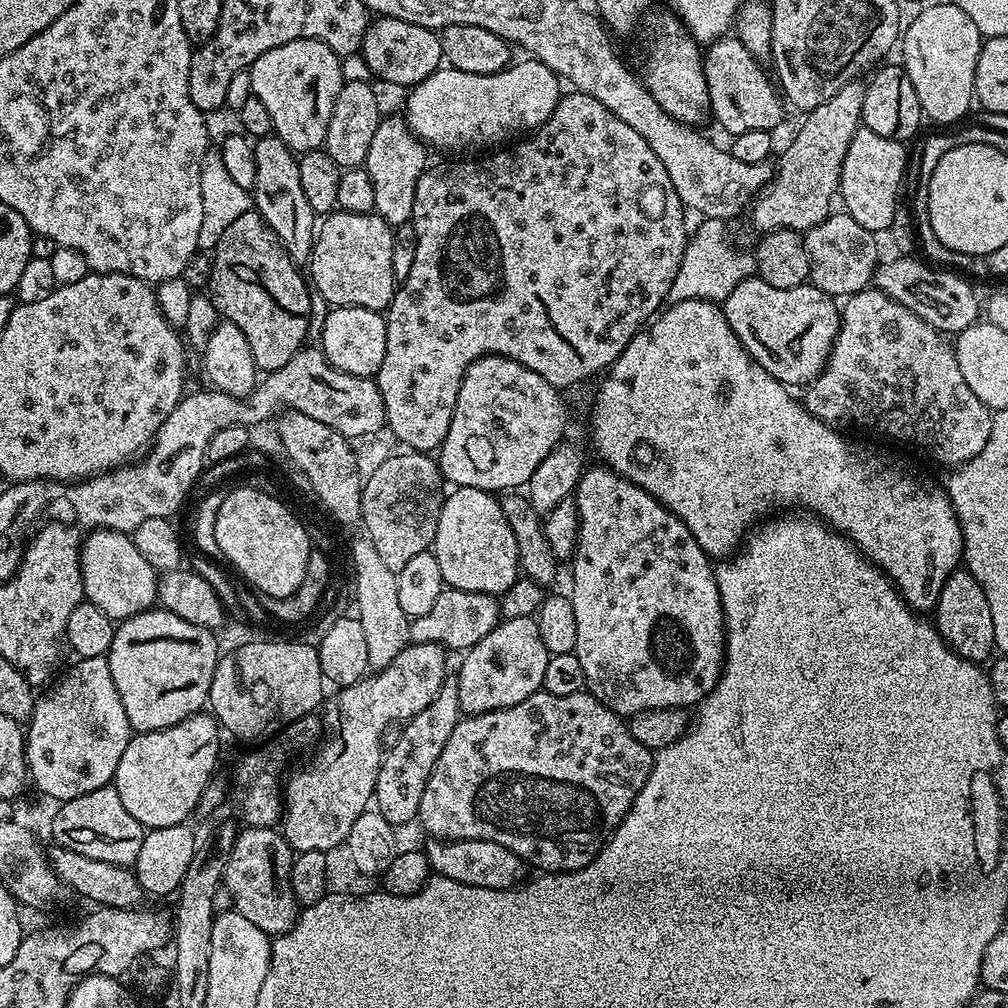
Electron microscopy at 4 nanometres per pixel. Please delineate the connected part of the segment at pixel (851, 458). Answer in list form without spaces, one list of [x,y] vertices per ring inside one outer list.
[[[708,300],[669,303],[651,323],[637,332],[635,338],[626,346],[626,350],[622,350],[620,357],[612,363],[611,368],[607,369],[606,375],[600,382],[600,393],[597,394],[596,405],[592,408],[592,444],[596,447],[597,454],[605,460],[601,461],[617,476],[634,482],[639,488],[651,494],[659,504],[665,504],[687,526],[698,546],[702,546],[702,550],[709,558],[731,557],[741,547],[742,541],[753,527],[751,524],[759,516],[764,516],[775,508],[788,508],[784,510],[807,510],[819,517],[829,528],[839,532],[841,536],[847,536],[865,560],[875,564],[887,575],[892,587],[899,592],[908,607],[917,613],[928,614],[935,609],[936,600],[940,596],[946,578],[950,578],[950,574],[961,567],[964,535],[947,491],[941,485],[939,488],[934,481],[919,476],[914,469],[908,468],[906,461],[899,460],[888,452],[875,452],[864,444],[855,444],[854,441],[844,437],[847,435],[843,431],[823,424],[817,416],[810,414],[797,397],[795,400],[788,393],[791,392],[789,385],[775,380],[744,349],[742,342],[738,342],[734,330],[730,330],[730,322],[726,322],[724,309],[719,303]]]

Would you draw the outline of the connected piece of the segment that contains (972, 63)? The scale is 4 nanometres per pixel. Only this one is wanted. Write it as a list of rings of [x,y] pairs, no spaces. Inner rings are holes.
[[[955,2],[948,4],[932,4],[929,8],[924,8],[912,21],[907,21],[906,27],[902,32],[902,48],[904,44],[904,60],[902,67],[914,82],[914,94],[918,94],[920,111],[925,117],[928,116],[936,123],[936,126],[952,126],[968,112],[968,107],[973,107],[974,93],[974,74],[978,66],[978,54],[982,37],[978,26],[970,22],[970,14],[962,10]]]

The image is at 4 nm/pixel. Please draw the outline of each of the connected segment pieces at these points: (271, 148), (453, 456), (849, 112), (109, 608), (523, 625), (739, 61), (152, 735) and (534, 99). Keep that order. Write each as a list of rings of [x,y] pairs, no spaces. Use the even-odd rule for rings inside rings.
[[[261,136],[255,141],[253,150],[254,162],[257,163],[257,182],[251,195],[254,197],[255,211],[274,230],[282,242],[286,254],[298,266],[304,266],[312,259],[312,241],[318,231],[318,213],[306,202],[302,194],[302,174],[297,153],[291,152],[277,136]]]
[[[505,356],[474,361],[466,370],[450,430],[438,449],[440,475],[457,488],[481,488],[493,494],[527,485],[536,467],[557,451],[556,443],[564,436],[568,412],[560,396],[546,378]]]
[[[853,82],[805,115],[807,118],[794,140],[783,150],[774,177],[753,201],[750,213],[758,231],[786,228],[805,232],[831,215],[832,200],[835,201],[840,187],[842,162],[850,138],[860,126],[863,97],[863,85]]]
[[[109,528],[89,531],[80,545],[80,569],[87,603],[98,606],[98,610],[106,613],[113,622],[147,612],[157,603],[157,569],[152,568],[146,558],[142,558],[129,533],[115,532]]]
[[[533,617],[501,619],[496,628],[490,630],[490,634],[486,634],[486,638],[482,638],[474,647],[463,653],[464,661],[460,664],[460,676],[455,677],[461,713],[465,717],[481,716],[484,712],[497,712],[500,708],[509,708],[518,702],[526,702],[526,698],[543,689],[542,677],[546,675],[549,655]]]
[[[725,34],[719,40],[712,41],[707,45],[702,59],[712,103],[711,115],[714,120],[716,116],[717,122],[728,131],[728,134],[737,136],[746,130],[775,129],[775,124],[784,116],[785,105],[774,84],[772,89],[767,74],[760,69],[761,63],[757,57],[752,56],[750,50],[746,50],[746,46],[742,46],[736,35]]]
[[[208,714],[191,716],[162,730],[135,733],[118,758],[114,777],[122,806],[148,830],[185,823],[187,816],[199,809],[200,795],[214,779],[220,736],[219,723]]]
[[[524,58],[521,64],[513,63],[494,74],[466,74],[451,66],[437,68],[430,78],[415,85],[407,93],[406,121],[425,145],[433,148],[480,148],[483,144],[496,144],[507,136],[527,133],[540,127],[554,110],[562,95],[561,77],[550,71],[540,60]]]

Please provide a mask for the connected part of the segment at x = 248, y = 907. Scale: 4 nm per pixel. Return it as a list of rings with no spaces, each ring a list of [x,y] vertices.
[[[249,828],[237,831],[236,841],[224,864],[223,887],[232,899],[231,907],[242,918],[254,922],[269,938],[281,936],[296,925],[298,903],[291,889],[294,850],[276,828]]]

